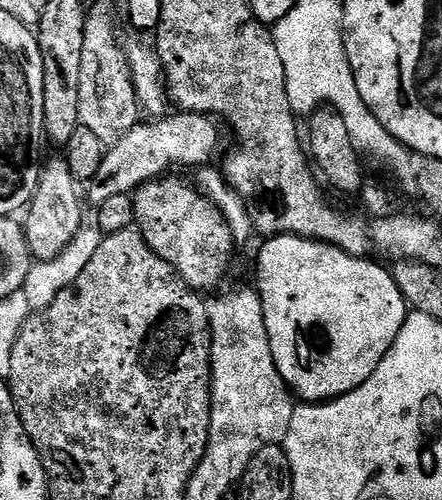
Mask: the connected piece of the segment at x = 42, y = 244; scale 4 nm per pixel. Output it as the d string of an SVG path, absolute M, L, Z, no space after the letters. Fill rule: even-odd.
M61 155L49 160L50 157L41 165L34 197L24 212L26 245L31 257L38 262L56 258L56 254L60 254L64 246L68 246L68 242L72 242L72 238L76 238L76 234L84 227L82 204L78 201L79 185L68 162Z

